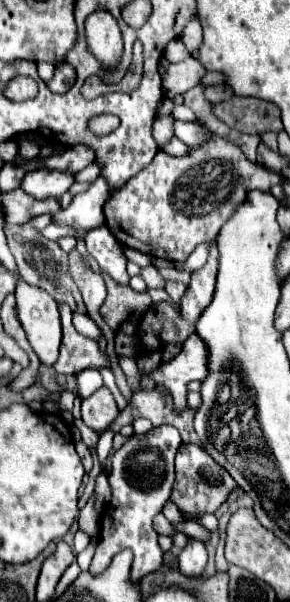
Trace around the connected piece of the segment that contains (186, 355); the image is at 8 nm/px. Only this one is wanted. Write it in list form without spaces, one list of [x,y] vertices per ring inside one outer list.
[[[194,333],[182,343],[182,351],[172,361],[166,361],[152,371],[140,369],[139,377],[150,377],[154,383],[166,385],[174,397],[176,409],[182,409],[186,407],[186,385],[194,379],[204,379],[204,375],[208,375],[206,357],[208,351],[204,343],[200,343],[200,337]]]

